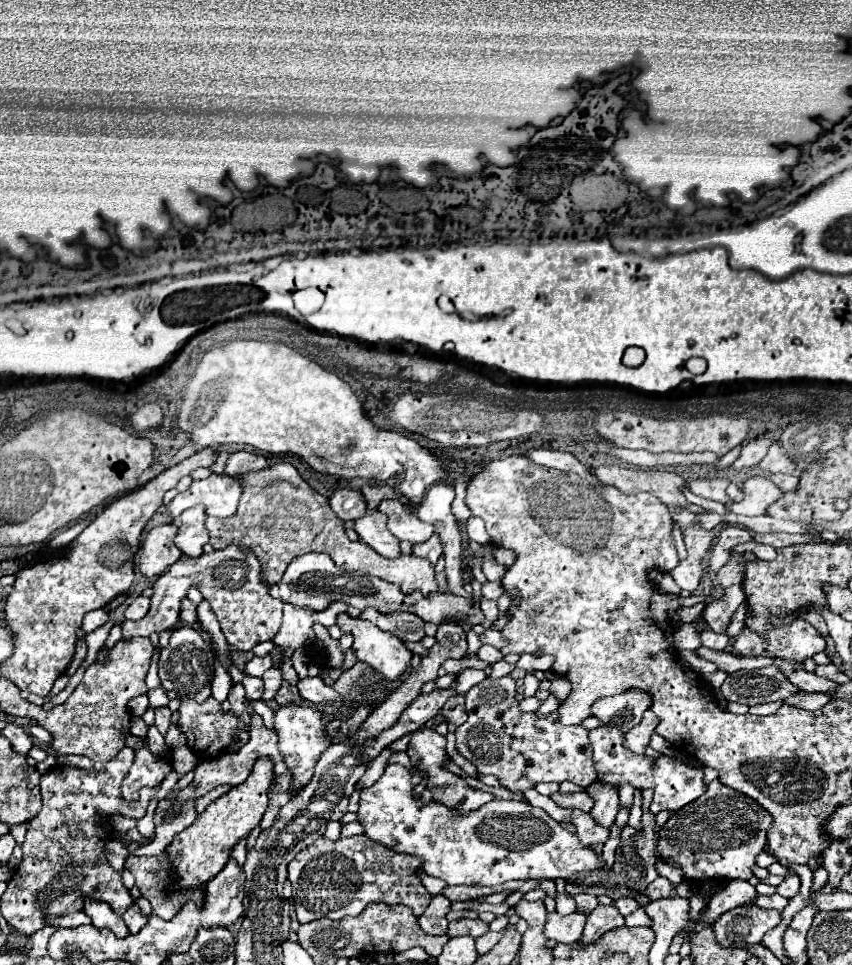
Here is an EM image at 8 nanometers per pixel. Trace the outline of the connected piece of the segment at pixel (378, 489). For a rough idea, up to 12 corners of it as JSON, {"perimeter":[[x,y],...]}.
{"perimeter":[[364,486],[368,510],[384,498],[396,498],[390,486]]}

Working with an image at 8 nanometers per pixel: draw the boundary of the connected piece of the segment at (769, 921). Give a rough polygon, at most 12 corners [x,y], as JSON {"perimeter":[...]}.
{"perimeter":[[742,904],[712,926],[724,948],[760,944],[780,912]]}

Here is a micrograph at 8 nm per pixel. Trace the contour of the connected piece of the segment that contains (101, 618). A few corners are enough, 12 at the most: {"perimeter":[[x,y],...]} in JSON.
{"perimeter":[[104,608],[84,616],[82,630],[86,634],[104,626],[108,612]]}

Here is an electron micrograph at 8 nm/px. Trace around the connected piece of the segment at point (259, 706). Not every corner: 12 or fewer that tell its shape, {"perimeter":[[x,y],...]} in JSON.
{"perimeter":[[252,702],[266,728],[274,724],[274,710],[264,702]]}

